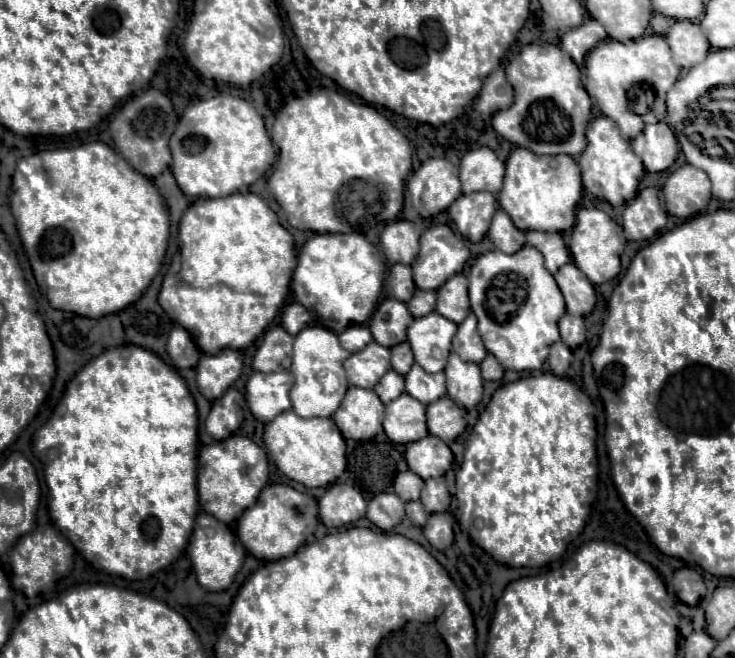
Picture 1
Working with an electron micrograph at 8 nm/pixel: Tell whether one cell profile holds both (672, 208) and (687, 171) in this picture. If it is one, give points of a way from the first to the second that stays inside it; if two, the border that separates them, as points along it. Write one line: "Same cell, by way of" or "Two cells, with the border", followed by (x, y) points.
Same cell, by way of (671, 188)

